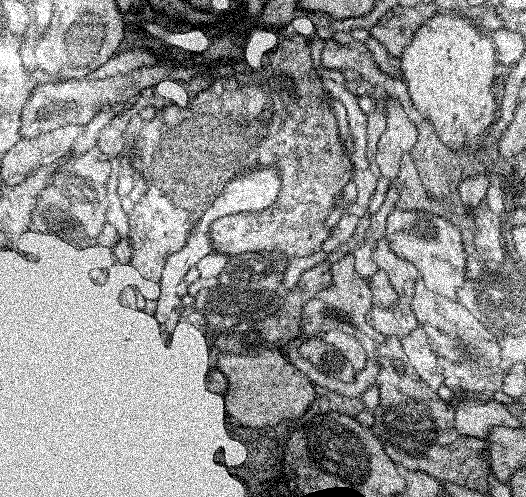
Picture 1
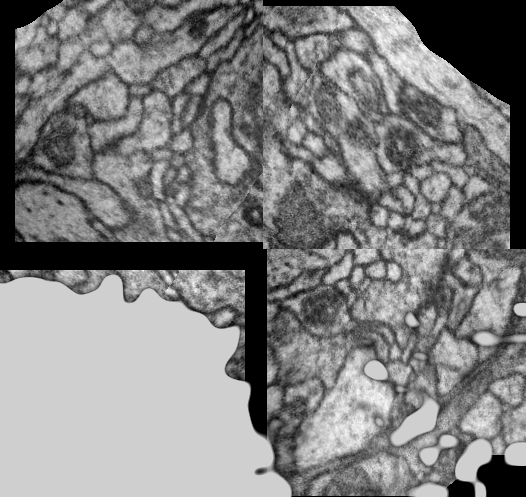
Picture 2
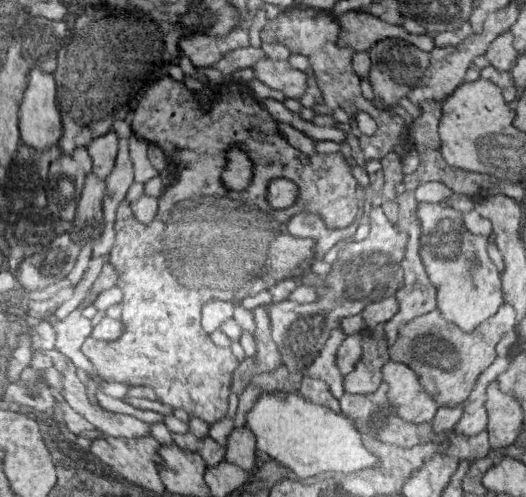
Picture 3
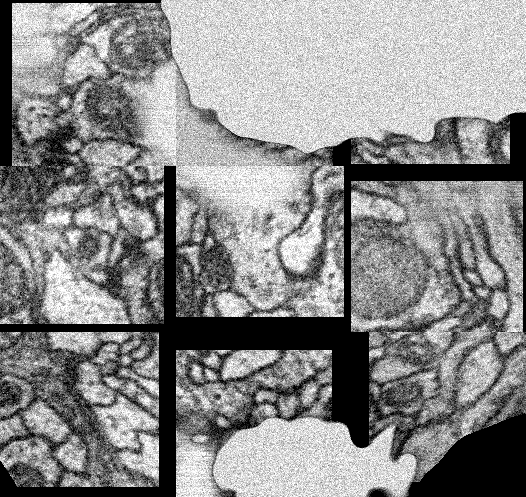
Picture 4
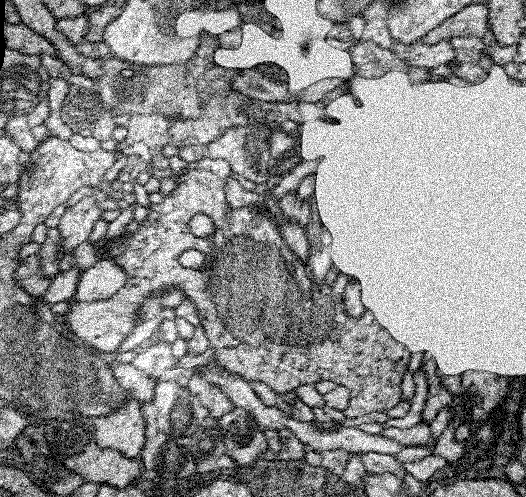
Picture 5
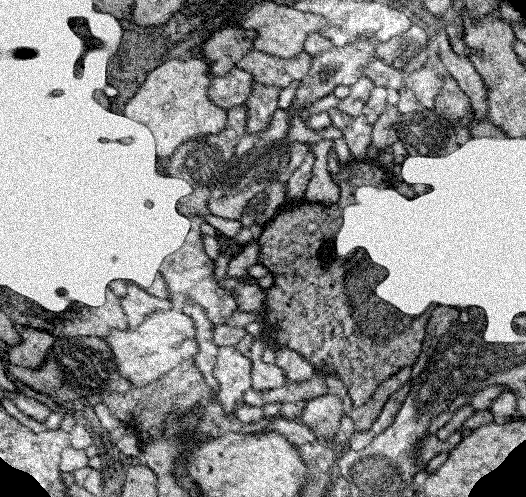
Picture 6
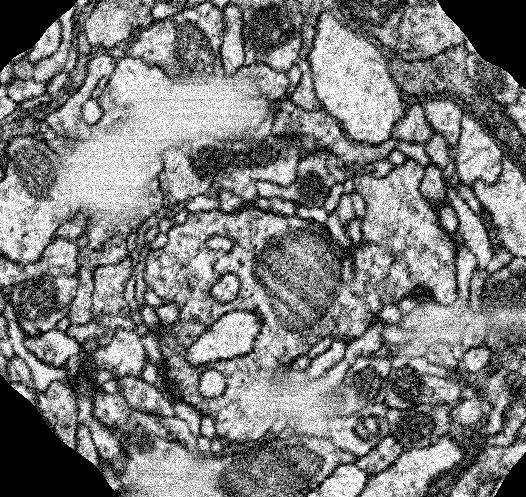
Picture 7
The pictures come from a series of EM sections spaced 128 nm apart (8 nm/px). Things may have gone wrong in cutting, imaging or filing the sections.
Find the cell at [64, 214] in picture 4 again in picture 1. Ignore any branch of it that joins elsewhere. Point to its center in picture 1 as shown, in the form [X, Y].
[371, 399]

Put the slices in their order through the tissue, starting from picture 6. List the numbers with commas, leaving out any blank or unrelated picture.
6, 1, 4, 2, 7, 3, 5

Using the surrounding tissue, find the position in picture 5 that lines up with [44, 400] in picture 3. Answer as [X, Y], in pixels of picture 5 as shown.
[408, 471]

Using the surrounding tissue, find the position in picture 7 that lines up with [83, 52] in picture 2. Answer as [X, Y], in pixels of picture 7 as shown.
[38, 389]

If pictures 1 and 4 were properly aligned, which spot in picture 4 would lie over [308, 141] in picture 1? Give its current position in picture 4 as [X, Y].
[320, 180]

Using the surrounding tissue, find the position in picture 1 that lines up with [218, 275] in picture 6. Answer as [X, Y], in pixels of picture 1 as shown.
[332, 246]

